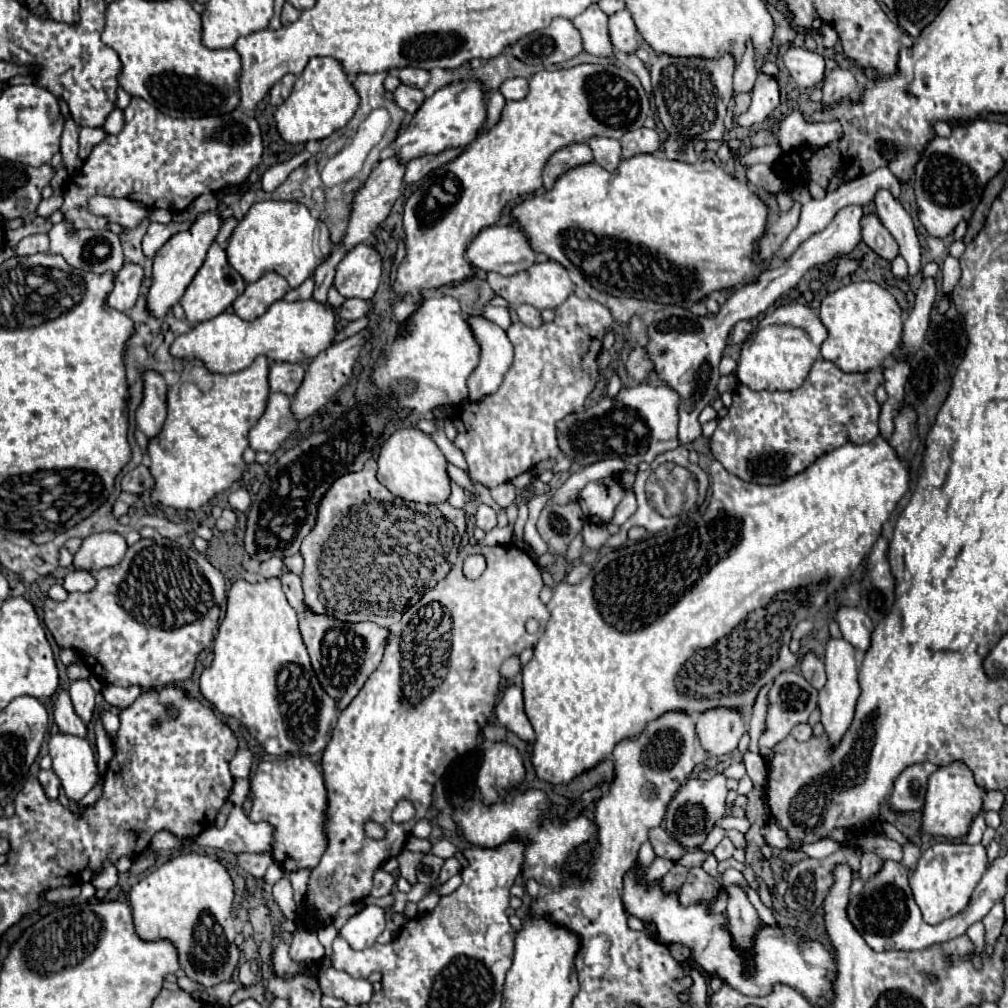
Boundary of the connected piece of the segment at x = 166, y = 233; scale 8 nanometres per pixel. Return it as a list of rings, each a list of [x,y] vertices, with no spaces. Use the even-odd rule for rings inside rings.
[[[184,221],[184,223],[150,223],[148,227],[148,233],[142,241],[142,249],[144,249],[144,255],[148,255],[150,259],[156,255],[156,251],[178,231],[186,231],[188,227],[192,225],[192,221]]]

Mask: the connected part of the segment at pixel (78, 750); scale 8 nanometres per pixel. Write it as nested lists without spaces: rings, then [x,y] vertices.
[[[58,731],[50,735],[48,747],[54,771],[60,777],[68,799],[82,799],[98,781],[96,755],[88,739]]]

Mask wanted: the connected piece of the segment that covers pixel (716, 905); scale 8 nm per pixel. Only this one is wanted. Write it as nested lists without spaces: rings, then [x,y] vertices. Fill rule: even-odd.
[[[720,889],[715,895],[715,901],[709,906],[709,913],[721,914],[726,912],[727,908],[727,894],[724,890]]]

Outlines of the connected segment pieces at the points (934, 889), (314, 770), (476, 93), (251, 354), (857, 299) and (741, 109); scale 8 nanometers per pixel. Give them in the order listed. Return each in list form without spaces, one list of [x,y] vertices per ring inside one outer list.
[[[944,841],[926,849],[918,861],[916,871],[910,875],[912,895],[922,911],[924,921],[936,925],[960,913],[968,905],[972,891],[980,883],[986,869],[988,869],[988,857],[986,857],[986,849],[980,843],[968,845],[968,843]]]
[[[288,755],[274,761],[262,761],[250,777],[252,821],[268,821],[276,827],[272,855],[284,871],[314,869],[326,851],[326,809],[328,793],[324,777],[308,755]]]
[[[456,81],[442,89],[438,89],[432,97],[428,97],[422,107],[414,113],[406,127],[398,129],[394,139],[396,157],[406,165],[412,159],[424,155],[438,155],[446,149],[466,147],[480,131],[486,121],[486,105],[482,101],[484,91],[478,81]]]
[[[280,299],[256,321],[242,321],[236,313],[220,313],[210,321],[198,323],[172,343],[170,355],[176,359],[198,359],[210,373],[240,371],[258,355],[264,355],[268,361],[310,363],[310,359],[332,345],[334,333],[334,313],[326,305],[312,299],[294,303]]]
[[[872,281],[848,283],[828,293],[820,303],[820,321],[828,329],[828,339],[822,343],[822,357],[846,373],[880,369],[902,343],[902,309],[888,289]]]
[[[752,91],[738,93],[738,95],[734,97],[734,115],[736,115],[736,117],[748,111],[748,107],[750,107],[750,99],[752,99]]]

